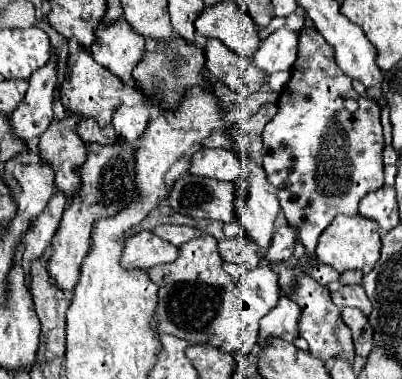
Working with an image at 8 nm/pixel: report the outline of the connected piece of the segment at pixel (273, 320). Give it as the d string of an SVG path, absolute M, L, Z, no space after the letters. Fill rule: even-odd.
M281 292L279 302L275 308L271 308L263 318L261 318L261 330L259 330L259 342L263 344L267 338L283 338L283 340L293 340L299 336L297 320L299 320L301 308Z

